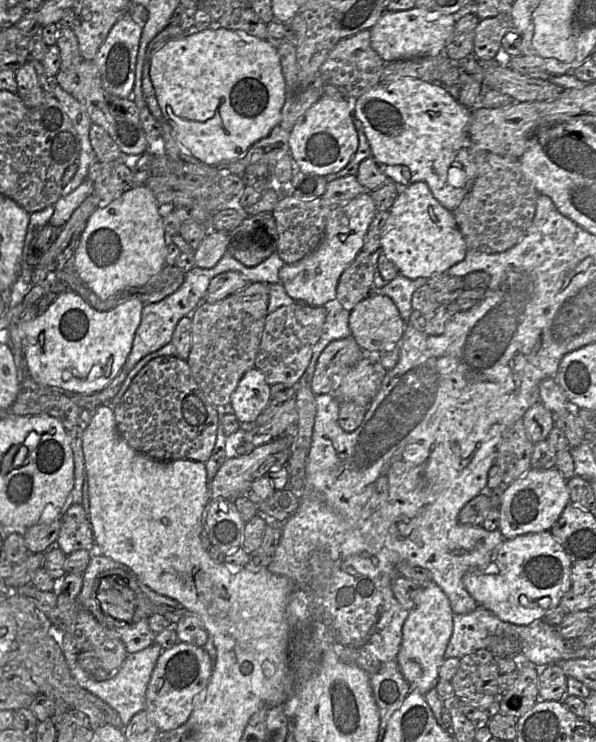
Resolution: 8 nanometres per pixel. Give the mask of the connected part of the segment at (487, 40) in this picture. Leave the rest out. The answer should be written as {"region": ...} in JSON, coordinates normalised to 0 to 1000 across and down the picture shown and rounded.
{"region":[[[836,23],[805,26],[795,50],[794,73],[805,81],[824,81],[841,74],[841,51],[849,35]]]}

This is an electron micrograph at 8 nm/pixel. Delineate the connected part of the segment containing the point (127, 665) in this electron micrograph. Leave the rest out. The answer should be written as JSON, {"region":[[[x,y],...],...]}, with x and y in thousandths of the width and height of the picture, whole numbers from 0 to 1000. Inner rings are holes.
{"region":[[[126,848],[124,852],[97,850],[97,868],[104,875],[112,898],[128,919],[143,930],[163,938],[186,951],[201,965],[208,978],[221,966],[245,954],[245,930],[253,908],[273,875],[262,867],[228,880],[215,881],[195,907],[181,916],[159,918],[133,896],[129,885],[139,877],[139,857]]]}

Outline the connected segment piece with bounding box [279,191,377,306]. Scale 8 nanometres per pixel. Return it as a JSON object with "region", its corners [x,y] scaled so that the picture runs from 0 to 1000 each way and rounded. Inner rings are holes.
{"region":[[[612,257],[587,270],[581,278],[557,280],[550,291],[544,319],[535,332],[505,350],[478,356],[468,364],[471,381],[493,406],[520,412],[544,412],[564,403],[565,384],[574,368],[591,356],[607,338],[612,317],[633,283],[619,257]],[[581,288],[584,303],[572,301],[572,291]]]}

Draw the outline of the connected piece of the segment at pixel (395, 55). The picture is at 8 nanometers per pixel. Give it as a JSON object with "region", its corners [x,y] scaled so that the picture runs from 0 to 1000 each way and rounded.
{"region":[[[696,8],[686,13],[646,13],[622,38],[622,62],[648,84],[664,81],[733,77],[743,73],[763,36],[758,19],[718,13]]]}

